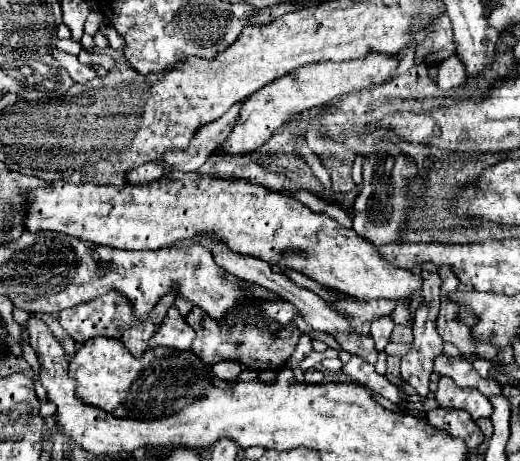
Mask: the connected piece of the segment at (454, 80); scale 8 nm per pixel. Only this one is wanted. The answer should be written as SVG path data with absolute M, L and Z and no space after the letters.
M455 53L451 57L447 57L443 63L439 63L439 73L437 73L437 87L439 89L443 89L443 91L459 89L465 83L465 79L467 79L465 67L457 59Z

